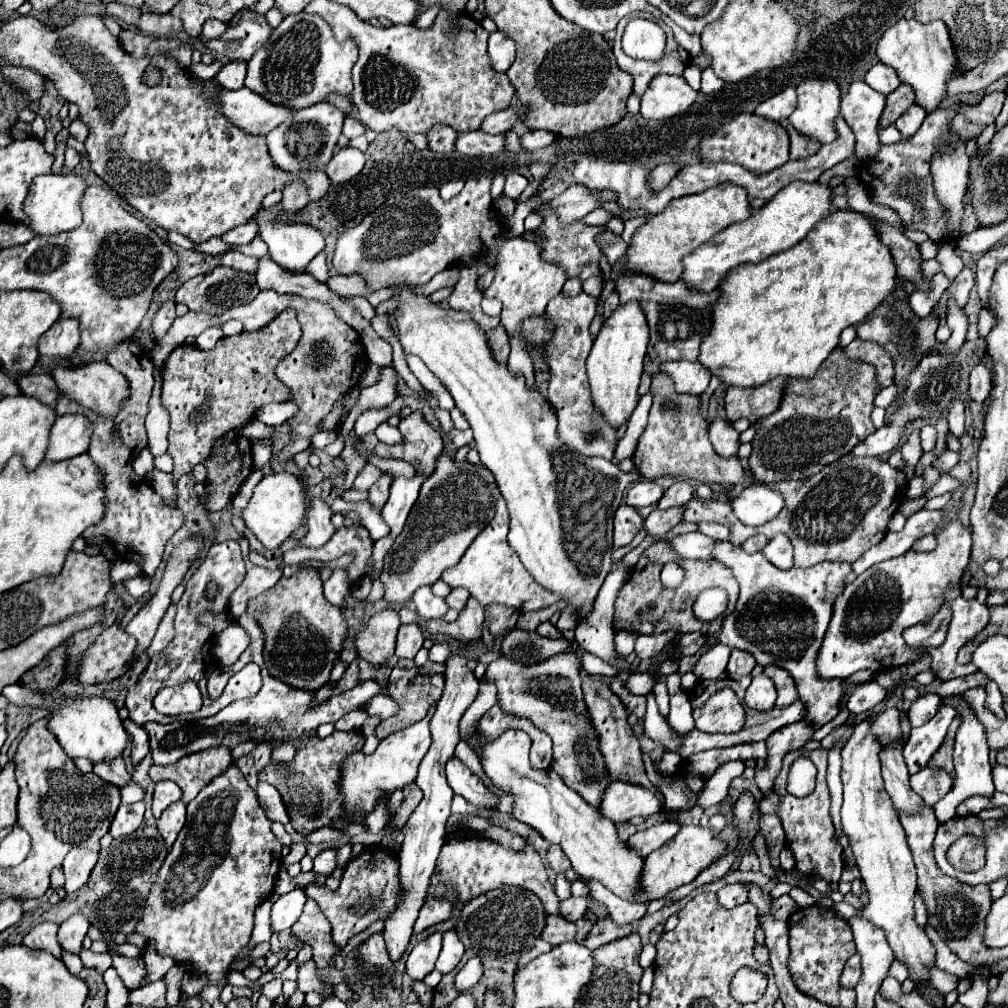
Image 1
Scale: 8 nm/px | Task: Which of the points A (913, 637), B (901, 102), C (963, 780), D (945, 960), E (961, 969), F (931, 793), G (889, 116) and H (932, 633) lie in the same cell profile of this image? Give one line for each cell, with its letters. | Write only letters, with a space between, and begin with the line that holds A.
A H
B G
C
D E
F

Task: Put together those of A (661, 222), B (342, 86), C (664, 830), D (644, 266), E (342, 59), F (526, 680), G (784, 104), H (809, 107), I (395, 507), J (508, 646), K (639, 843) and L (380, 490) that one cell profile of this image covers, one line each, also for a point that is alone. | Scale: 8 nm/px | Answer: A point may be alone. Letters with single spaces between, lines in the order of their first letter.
A D
B E
C K
F
G
H
I
J
L

